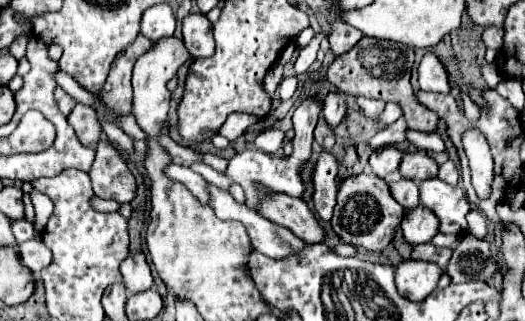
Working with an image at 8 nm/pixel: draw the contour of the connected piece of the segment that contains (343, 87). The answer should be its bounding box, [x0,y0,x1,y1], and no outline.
[328,36,438,132]

